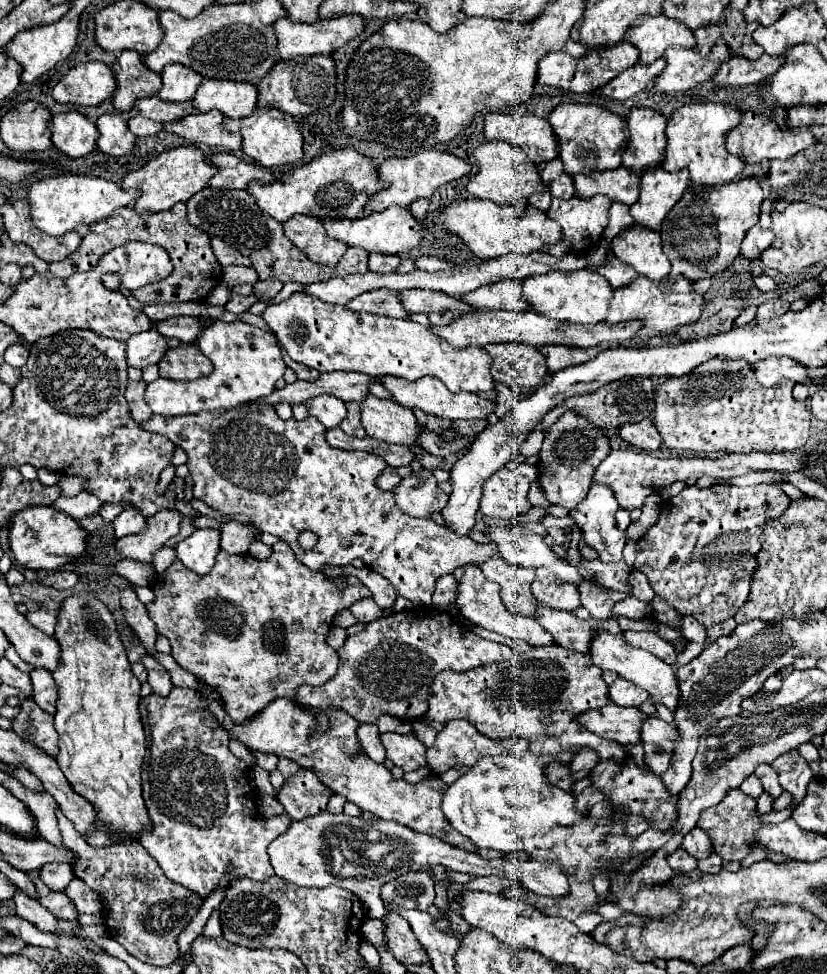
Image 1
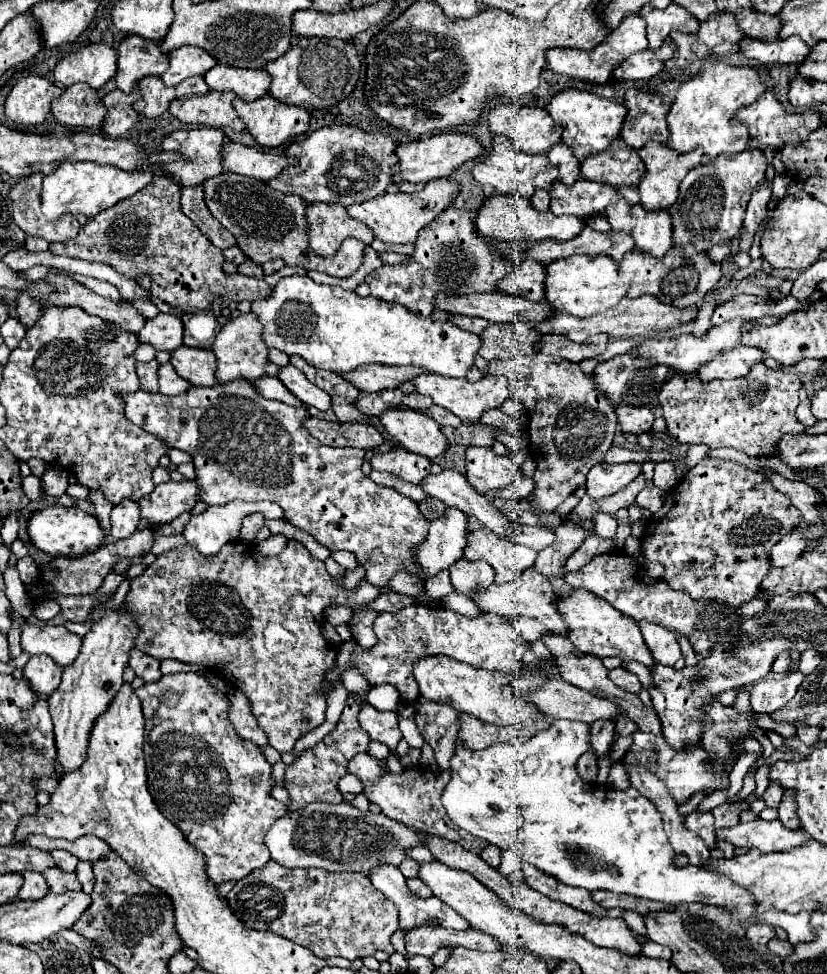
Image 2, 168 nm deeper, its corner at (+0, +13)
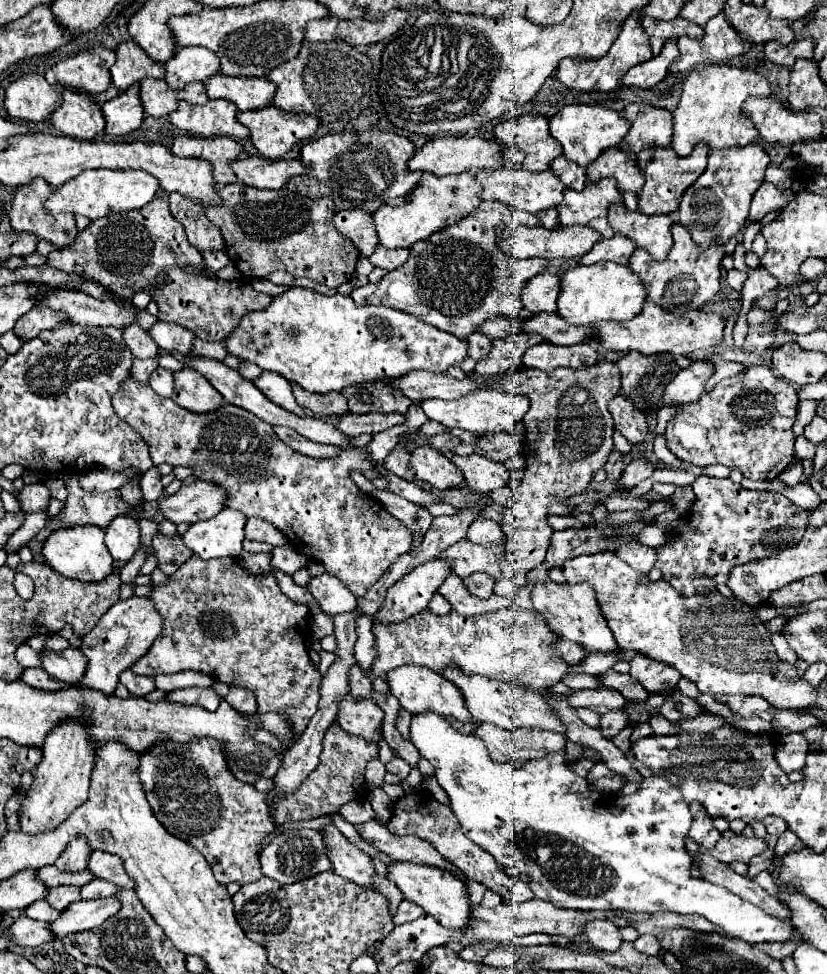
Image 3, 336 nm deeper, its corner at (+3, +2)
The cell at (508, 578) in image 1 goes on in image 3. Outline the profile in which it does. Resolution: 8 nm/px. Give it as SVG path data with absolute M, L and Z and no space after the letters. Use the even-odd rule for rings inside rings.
M462 539L440 553L442 559L452 561L454 559L454 573L460 577L468 577L476 571L488 573L492 579L500 579L500 561L504 557L504 551L500 547L482 547L468 539Z

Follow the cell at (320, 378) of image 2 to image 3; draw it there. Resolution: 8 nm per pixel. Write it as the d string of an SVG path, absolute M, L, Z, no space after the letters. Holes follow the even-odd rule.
M294 385L294 395L300 405L304 405L312 413L318 413L324 417L332 417L332 415L342 417L348 411L348 401L338 391L332 391L328 395L320 395L320 393L308 393L306 389L300 389L298 385Z

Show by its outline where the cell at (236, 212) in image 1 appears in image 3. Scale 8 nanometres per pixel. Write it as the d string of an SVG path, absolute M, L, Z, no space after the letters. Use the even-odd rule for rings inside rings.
M230 183L230 185L218 187L216 193L220 195L220 205L208 205L206 217L222 231L222 237L228 245L226 253L230 255L232 263L246 277L266 279L266 275L270 275L272 271L282 269L294 277L308 277L308 279L312 279L316 283L324 283L328 287L340 287L354 273L360 253L350 239L340 237L340 233L334 229L332 215L336 211L336 207L330 197L310 201L308 197L290 193L288 189L260 191L260 189L254 189L248 185L240 185L240 183Z

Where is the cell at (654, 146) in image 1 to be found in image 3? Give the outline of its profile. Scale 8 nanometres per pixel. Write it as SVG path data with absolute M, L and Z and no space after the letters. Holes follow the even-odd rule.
M632 103L624 109L624 119L630 121L630 131L624 141L620 141L620 149L624 153L638 155L650 147L670 147L672 139L672 113L660 107L652 107L646 103Z

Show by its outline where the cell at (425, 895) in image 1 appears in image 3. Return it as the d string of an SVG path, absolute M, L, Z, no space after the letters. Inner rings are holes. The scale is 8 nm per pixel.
M402 901L400 907L398 907L398 913L396 913L396 917L392 921L394 921L394 925L402 925L402 923L408 923L408 921L418 919L420 915L424 915L424 909L420 909L412 901Z

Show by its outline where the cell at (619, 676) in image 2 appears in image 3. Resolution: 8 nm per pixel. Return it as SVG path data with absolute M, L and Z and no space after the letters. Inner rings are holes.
M598 687L598 689L586 689L586 691L576 691L574 695L568 697L568 703L572 707L586 707L586 709L592 709L596 713L608 713L608 711L614 711L614 709L624 709L626 707L626 699L616 693L614 689L604 689L604 687Z

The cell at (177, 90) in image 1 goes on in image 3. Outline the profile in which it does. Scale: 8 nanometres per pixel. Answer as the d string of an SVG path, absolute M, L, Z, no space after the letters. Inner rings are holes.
M182 47L164 65L170 89L182 89L192 81L204 81L220 71L218 57L206 47Z

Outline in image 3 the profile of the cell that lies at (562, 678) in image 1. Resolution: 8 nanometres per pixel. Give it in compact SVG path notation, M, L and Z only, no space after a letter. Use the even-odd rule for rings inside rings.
M396 667L388 673L388 687L390 693L394 697L398 697L400 705L410 711L410 713L422 713L422 711L434 711L440 713L444 717L454 717L458 721L476 721L474 717L470 717L468 707L464 705L464 697L460 697L460 691L456 689L456 685L452 685L452 681L448 681L446 677L442 677L436 671L424 669L424 667Z

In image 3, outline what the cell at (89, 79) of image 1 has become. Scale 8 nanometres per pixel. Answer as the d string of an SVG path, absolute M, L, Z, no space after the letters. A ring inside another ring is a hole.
M96 47L78 53L70 59L58 61L46 71L46 79L52 85L62 85L66 89L98 95L106 91L112 83L110 67L116 61L116 53L104 47Z

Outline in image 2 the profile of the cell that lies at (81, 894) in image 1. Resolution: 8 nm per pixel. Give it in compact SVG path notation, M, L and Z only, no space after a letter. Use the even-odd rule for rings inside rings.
M79 862L75 874L77 874L77 880L83 884L83 892L85 894L91 894L93 892L93 884L95 884L93 864L91 862Z

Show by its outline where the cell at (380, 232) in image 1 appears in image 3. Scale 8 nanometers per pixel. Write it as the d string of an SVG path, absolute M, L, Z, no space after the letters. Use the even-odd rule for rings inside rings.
M424 173L416 189L408 195L408 201L402 207L380 207L372 217L378 231L378 243L386 249L410 249L414 243L428 239L432 233L460 221L470 215L472 209L480 205L480 185L470 173L460 175L444 175L436 177L432 173Z

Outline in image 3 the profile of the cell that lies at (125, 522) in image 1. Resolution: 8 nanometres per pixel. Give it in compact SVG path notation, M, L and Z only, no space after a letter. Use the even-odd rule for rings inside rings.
M120 515L106 527L106 547L118 561L130 561L140 545L138 521L130 515Z

